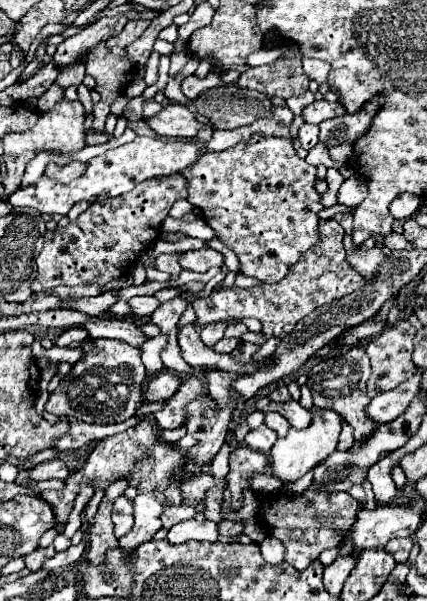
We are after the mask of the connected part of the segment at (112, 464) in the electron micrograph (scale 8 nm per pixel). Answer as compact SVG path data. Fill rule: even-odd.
M144 418L142 422L138 422L136 426L108 436L104 440L100 440L96 444L96 448L92 450L92 454L88 456L86 464L70 474L64 480L64 488L62 490L44 490L40 496L50 502L54 506L54 516L60 524L68 522L68 516L74 508L74 500L80 492L80 488L84 486L92 486L96 490L106 490L112 482L126 478L130 486L134 486L140 494L144 492L158 492L166 496L166 506L180 506L182 504L182 482L176 482L178 478L178 468L184 468L188 462L186 454L176 450L172 444L162 442L158 436L158 430L154 430L154 426L150 424L148 418Z

